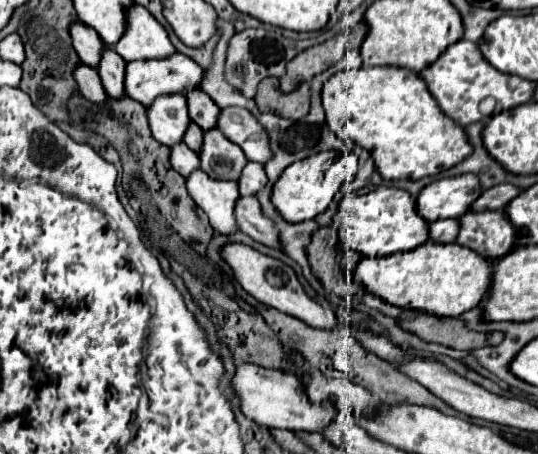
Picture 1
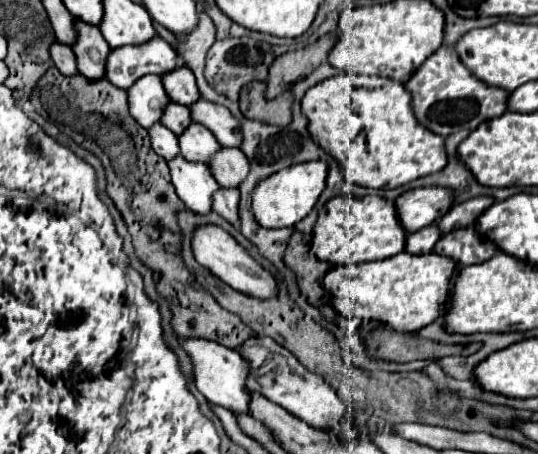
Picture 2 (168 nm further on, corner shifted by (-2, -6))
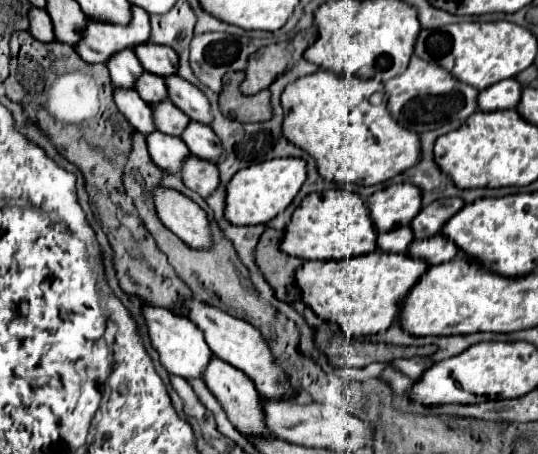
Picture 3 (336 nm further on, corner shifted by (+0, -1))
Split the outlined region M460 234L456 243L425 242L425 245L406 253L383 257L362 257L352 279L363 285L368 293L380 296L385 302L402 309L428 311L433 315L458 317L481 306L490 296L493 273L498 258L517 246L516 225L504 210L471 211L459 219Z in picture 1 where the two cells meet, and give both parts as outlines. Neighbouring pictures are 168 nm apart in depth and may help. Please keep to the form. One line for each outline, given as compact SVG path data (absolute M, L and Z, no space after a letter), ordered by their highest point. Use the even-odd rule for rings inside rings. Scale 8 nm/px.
M504 210L471 211L459 219L460 234L456 244L465 246L485 258L496 259L511 252L517 246L518 233L516 225L509 220Z
M430 241L406 253L362 257L351 277L368 293L376 294L399 308L458 317L481 306L490 296L496 262L495 257L485 258L460 244Z

